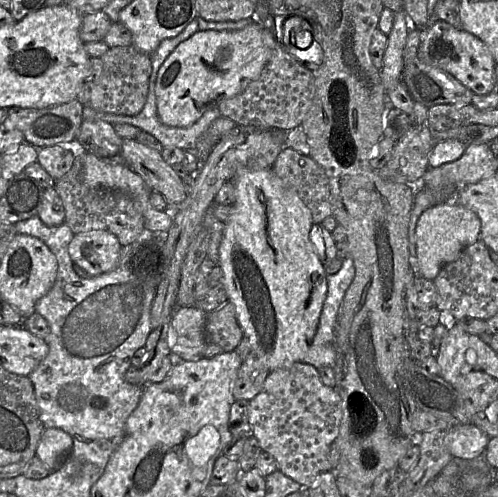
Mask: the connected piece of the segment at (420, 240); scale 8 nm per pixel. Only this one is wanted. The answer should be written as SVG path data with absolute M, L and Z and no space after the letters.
M443 202L424 211L416 226L417 274L433 281L441 269L456 260L460 253L469 245L480 240L481 221L472 210L456 202Z

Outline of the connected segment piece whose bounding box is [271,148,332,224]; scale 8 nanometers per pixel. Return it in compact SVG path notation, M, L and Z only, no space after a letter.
M284 148L271 169L296 191L311 211L314 224L322 224L325 218L332 216L329 179L310 156Z

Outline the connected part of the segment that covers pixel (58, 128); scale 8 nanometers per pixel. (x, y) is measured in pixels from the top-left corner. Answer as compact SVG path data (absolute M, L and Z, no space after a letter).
M78 100L47 108L9 108L4 123L19 129L25 142L42 148L76 139L83 121L83 105Z

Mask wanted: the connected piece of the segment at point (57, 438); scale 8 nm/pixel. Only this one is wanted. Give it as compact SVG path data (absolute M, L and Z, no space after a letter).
M45 428L36 449L36 456L51 472L57 470L70 456L72 448L71 435L59 428Z

